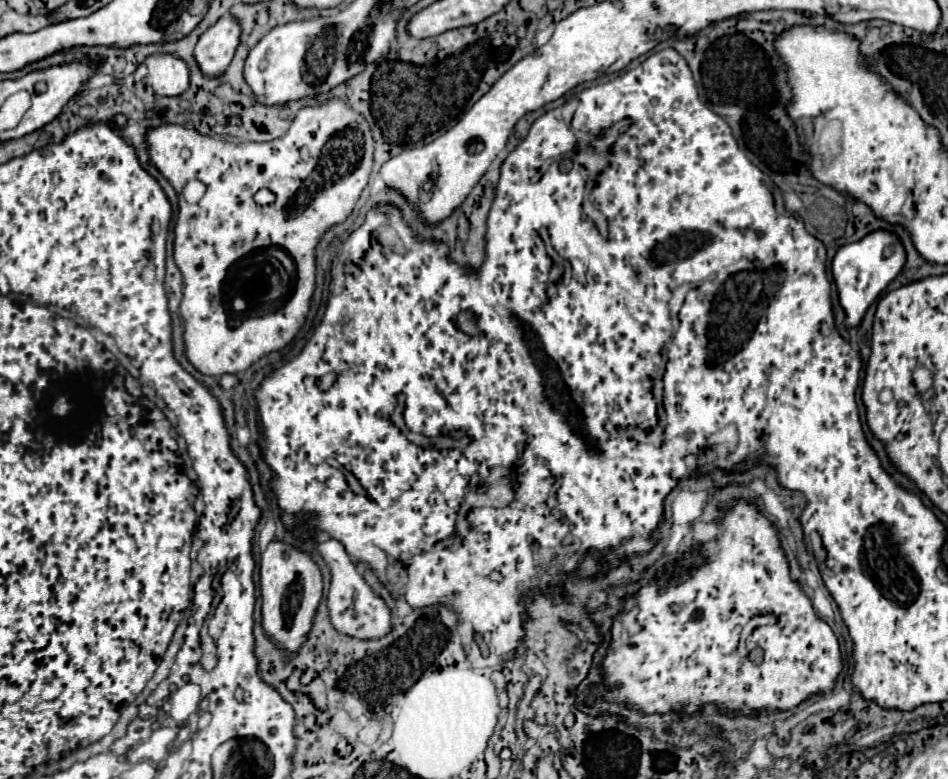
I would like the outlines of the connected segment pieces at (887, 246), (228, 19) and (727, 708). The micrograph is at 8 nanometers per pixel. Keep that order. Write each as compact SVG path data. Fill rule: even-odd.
M872 232L864 236L860 242L852 242L842 246L832 262L832 276L838 288L840 306L846 312L846 326L858 328L868 306L880 296L880 292L896 278L906 262L906 254L898 238L890 232Z
M232 14L220 18L198 40L194 56L200 70L208 76L220 76L234 58L240 44L240 22Z
M738 500L734 510L720 522L722 528L730 528L732 524L734 530L722 530L722 536L716 542L706 542L702 546L706 562L700 568L676 576L670 584L654 582L640 590L638 612L632 614L634 624L628 626L624 614L616 618L610 654L602 664L608 674L604 682L616 686L614 692L606 694L608 700L634 704L636 710L646 714L668 712L678 706L684 706L694 714L704 702L718 702L722 712L734 716L736 712L754 714L760 708L792 710L810 694L832 690L834 680L842 670L838 640L830 626L816 616L808 596L792 582L788 560L780 548L774 526L756 510L756 506L748 506L744 500ZM738 622L748 622L740 626L743 628L740 636L734 634Z

